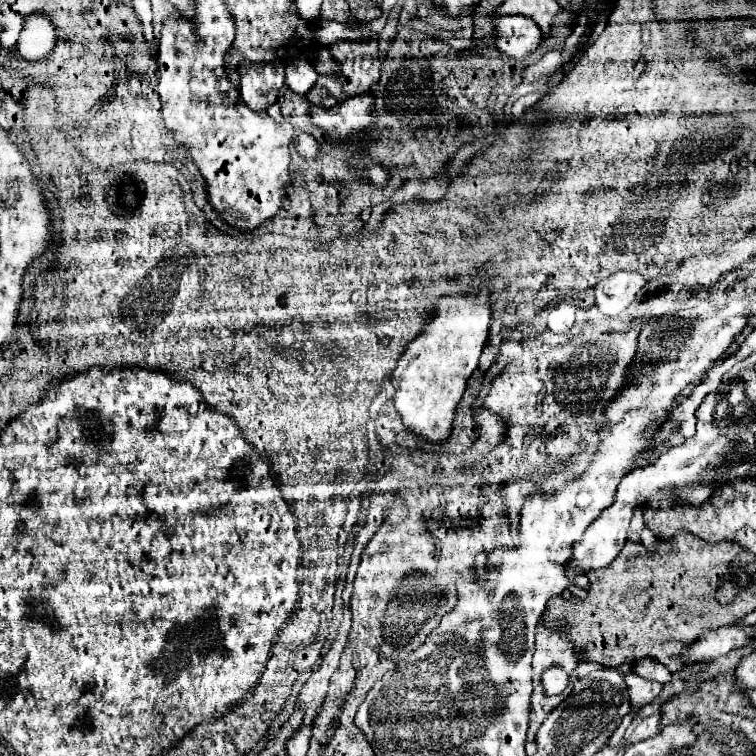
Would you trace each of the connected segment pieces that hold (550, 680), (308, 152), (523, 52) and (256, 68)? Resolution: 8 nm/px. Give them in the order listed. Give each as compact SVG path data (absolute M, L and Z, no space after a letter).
M561 666L545 668L543 674L541 674L541 686L545 690L545 696L561 694L569 686L569 676Z
M299 140L297 150L305 156L305 160L315 160L319 156L319 144L315 140Z
M503 16L495 20L497 36L495 46L501 54L523 60L527 54L535 52L541 44L541 30L527 16Z
M265 64L241 66L241 100L253 112L265 112L277 102L277 94L285 82L283 66L275 64L265 68Z

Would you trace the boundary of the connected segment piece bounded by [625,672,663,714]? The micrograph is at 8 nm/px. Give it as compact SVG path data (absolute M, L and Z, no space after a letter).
M627 672L625 682L627 682L627 690L629 690L629 698L631 698L631 712L633 714L637 714L645 704L655 700L659 696L661 688L663 688L661 682L645 680L645 678L637 676L635 672Z

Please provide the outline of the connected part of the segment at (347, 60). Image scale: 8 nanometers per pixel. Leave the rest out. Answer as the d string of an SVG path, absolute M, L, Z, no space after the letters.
M373 38L373 40L367 40L367 42L337 42L337 44L327 46L327 48L339 60L341 76L319 76L317 84L307 94L309 102L331 108L339 102L345 102L351 96L371 92L371 88L379 82L379 74L381 74L381 60L379 60L379 52L377 52L377 40Z

